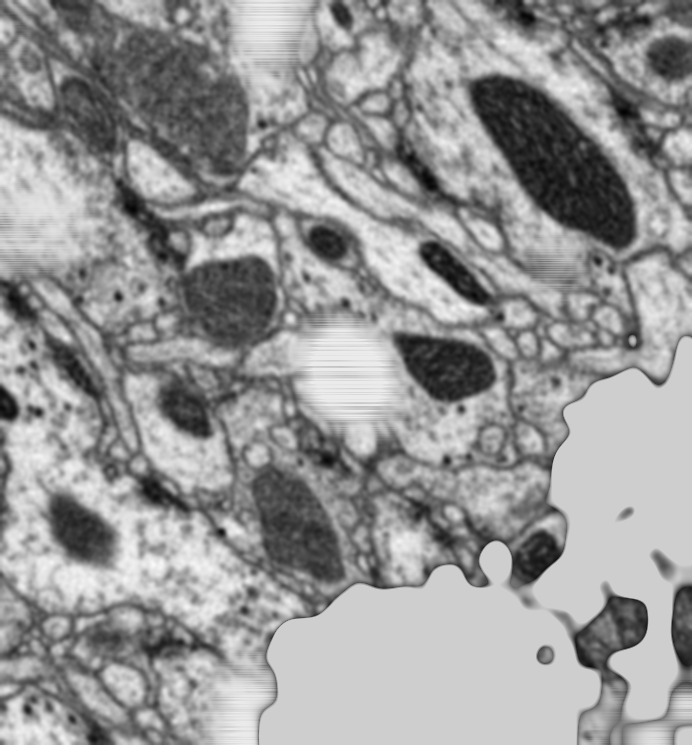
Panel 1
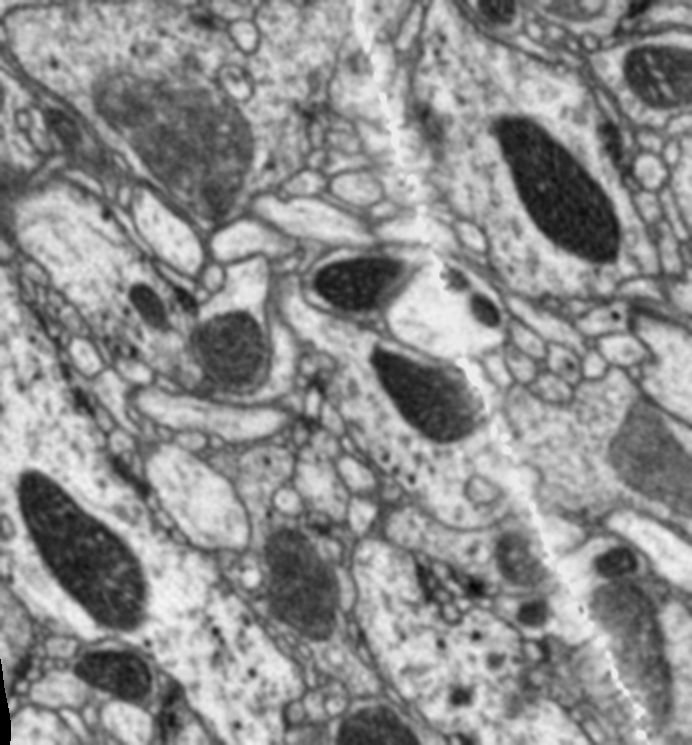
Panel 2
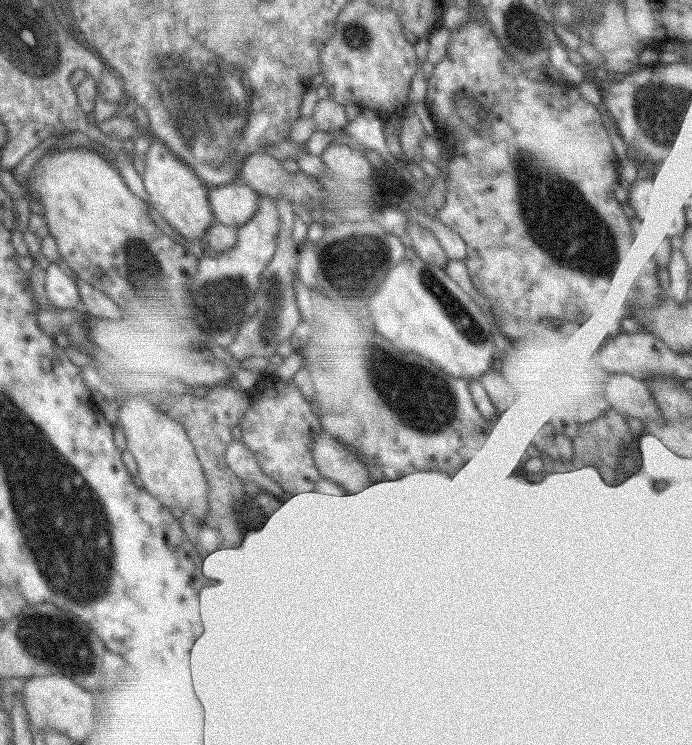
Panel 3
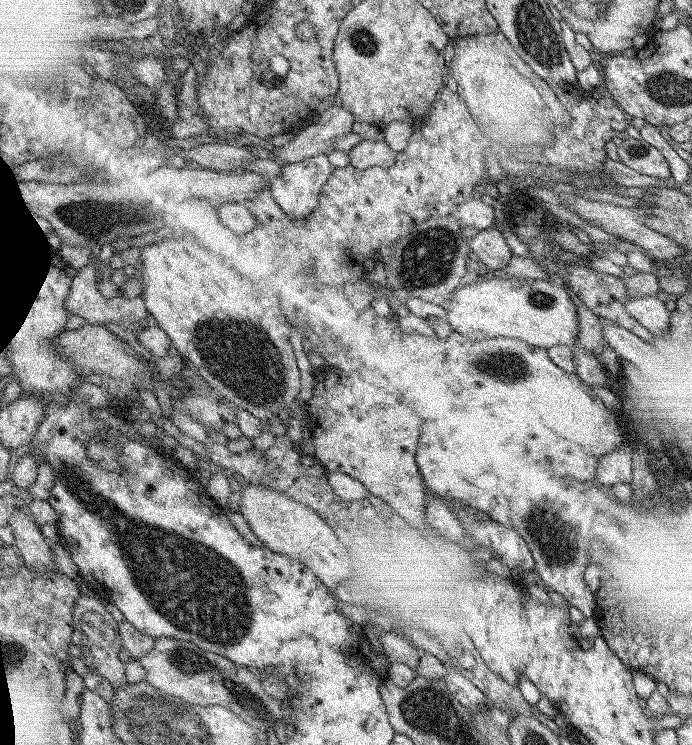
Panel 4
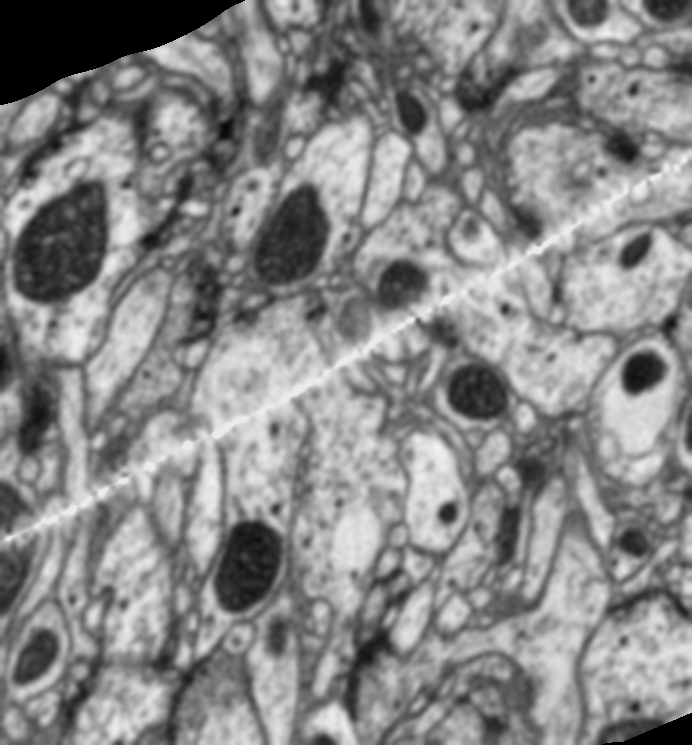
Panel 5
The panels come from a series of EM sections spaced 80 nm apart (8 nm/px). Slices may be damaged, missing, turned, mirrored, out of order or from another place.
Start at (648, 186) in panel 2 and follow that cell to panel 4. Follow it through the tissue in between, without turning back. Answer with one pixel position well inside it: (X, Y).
(638, 155)

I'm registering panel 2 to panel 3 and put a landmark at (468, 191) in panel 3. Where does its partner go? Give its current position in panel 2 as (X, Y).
(474, 180)

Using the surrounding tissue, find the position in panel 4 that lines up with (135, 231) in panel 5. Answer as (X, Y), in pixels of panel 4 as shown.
(199, 517)

